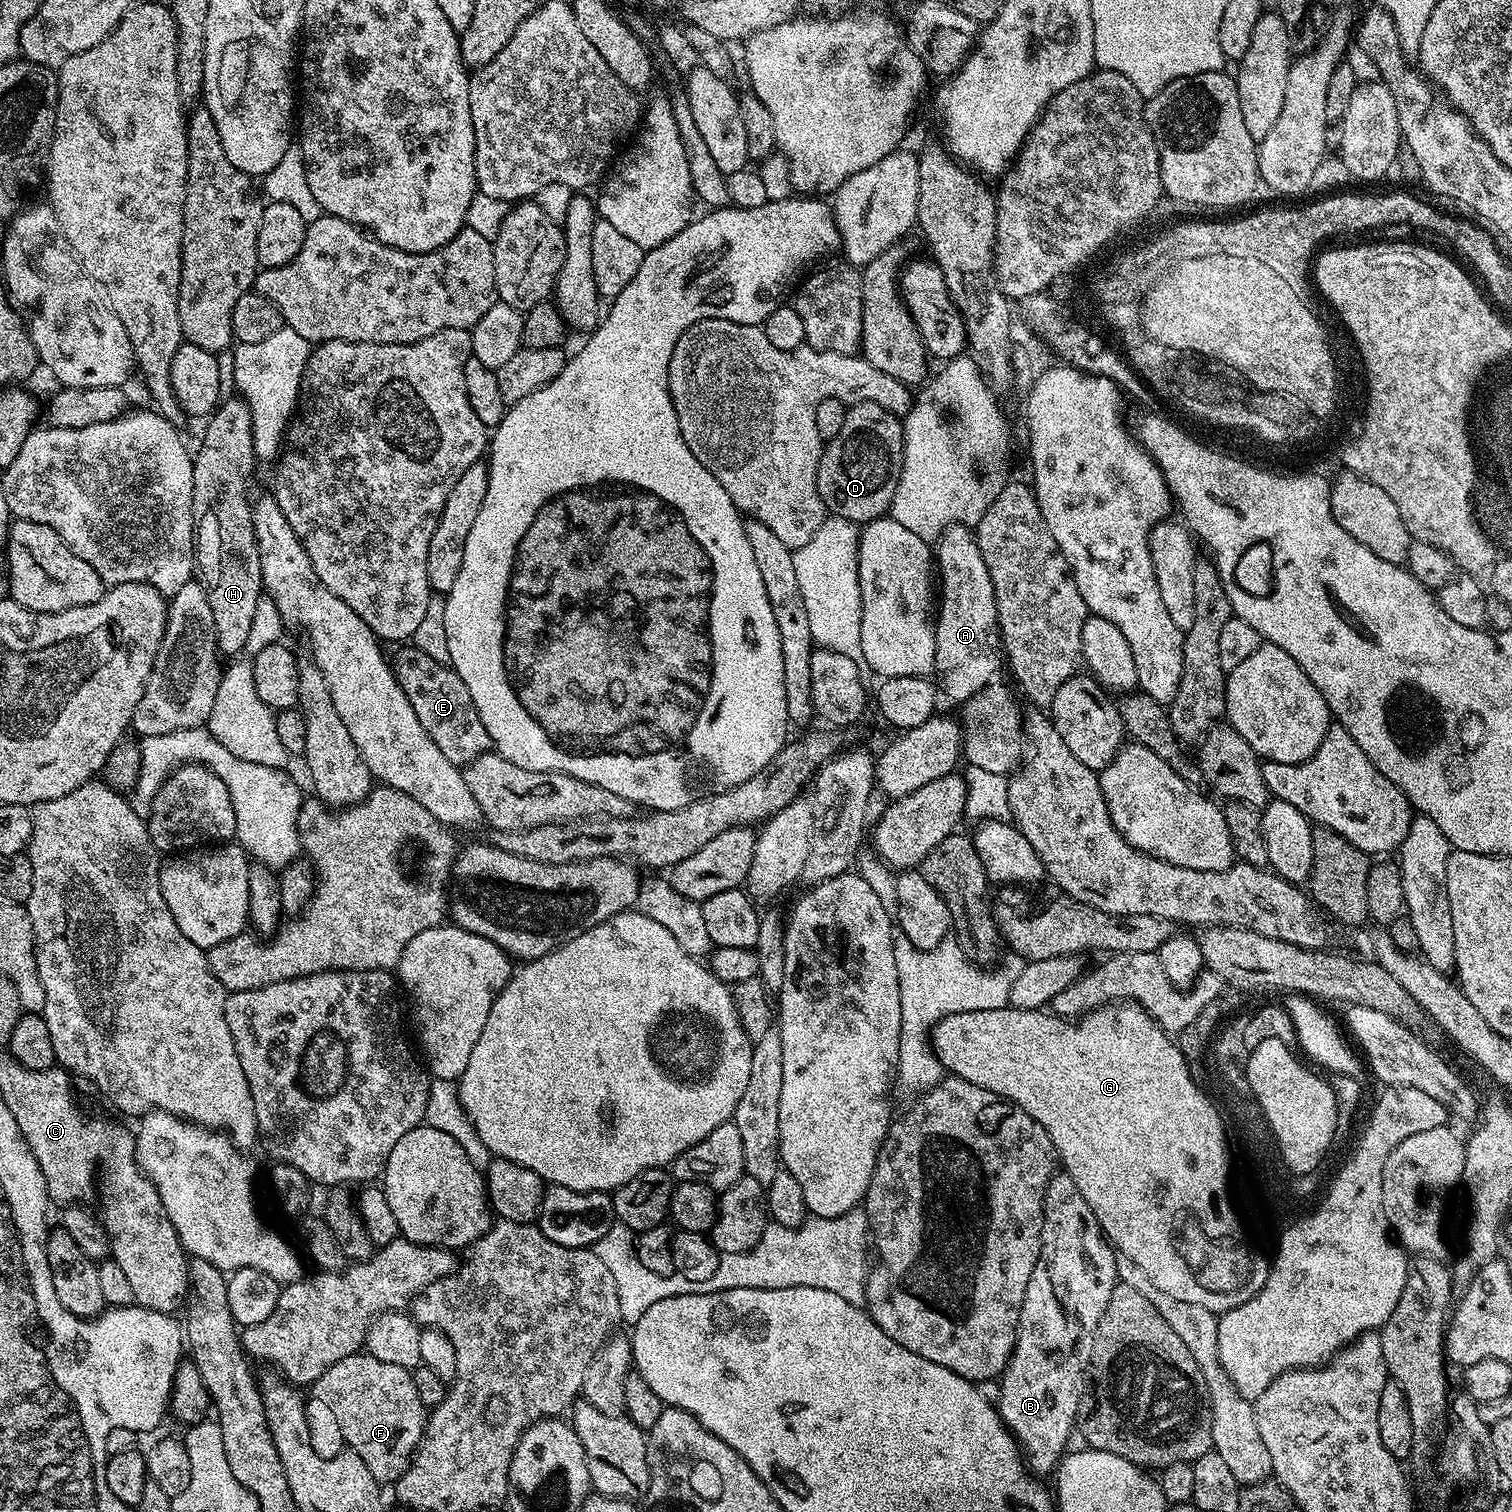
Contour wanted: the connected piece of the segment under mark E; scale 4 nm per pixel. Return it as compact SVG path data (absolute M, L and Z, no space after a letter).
M400 646L394 656L396 680L402 686L406 698L410 698L410 706L414 706L414 714L418 714L418 722L430 734L434 746L450 758L457 766L467 766L477 760L483 752L492 748L492 739L482 726L482 718L478 718L478 710L474 706L474 698L470 698L470 690L466 690L466 682L458 678L458 674L448 664L430 658L430 654L422 654L414 646Z

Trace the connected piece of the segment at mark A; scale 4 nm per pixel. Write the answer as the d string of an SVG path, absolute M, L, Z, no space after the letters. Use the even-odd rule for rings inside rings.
M952 524L946 529L935 545L934 560L938 565L934 676L943 695L945 692L950 699L963 702L993 683L995 676L992 675L1002 664L1000 614L996 609L994 582L976 541L976 533L967 524Z

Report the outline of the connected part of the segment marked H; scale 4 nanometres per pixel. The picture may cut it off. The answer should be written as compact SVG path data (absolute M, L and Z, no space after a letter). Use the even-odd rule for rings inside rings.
M243 398L235 399L225 399L207 417L205 424L208 425L200 440L200 453L195 453L192 462L196 572L210 598L216 647L223 655L225 652L228 658L239 657L244 652L250 625L254 623L254 610L258 610L264 587L258 542L254 534L252 504L248 500L248 483L252 480L258 457L254 450L250 410Z

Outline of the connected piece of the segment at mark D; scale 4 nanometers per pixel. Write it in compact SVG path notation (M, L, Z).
M874 402L851 405L842 431L823 445L818 459L818 494L831 515L846 518L857 526L881 519L892 507L894 490L902 474L901 417Z

